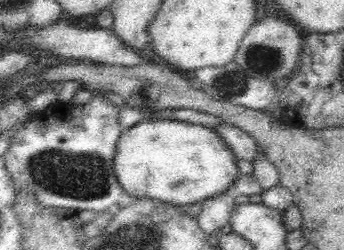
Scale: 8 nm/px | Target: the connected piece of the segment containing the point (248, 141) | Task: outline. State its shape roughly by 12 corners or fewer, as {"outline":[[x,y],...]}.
{"outline":[[221,122],[210,127],[236,160],[250,162],[258,150],[253,138],[237,126]]}

